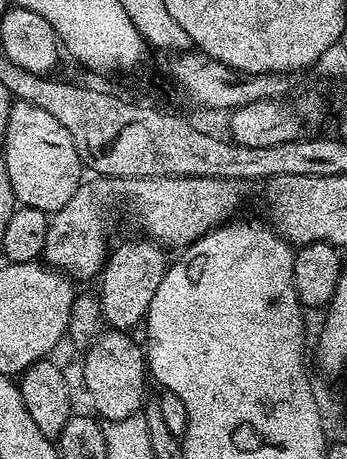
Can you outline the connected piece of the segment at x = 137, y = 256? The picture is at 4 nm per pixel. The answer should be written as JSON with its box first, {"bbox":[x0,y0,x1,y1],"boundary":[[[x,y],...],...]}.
{"bbox":[97,236,169,332],"boundary":[[[146,236],[138,237],[121,243],[116,250],[114,247],[108,253],[107,263],[103,265],[98,279],[97,297],[106,325],[120,332],[134,331],[134,326],[146,319],[149,304],[153,304],[153,296],[157,296],[157,288],[169,265],[169,258],[163,255],[166,254],[164,247]]]}

